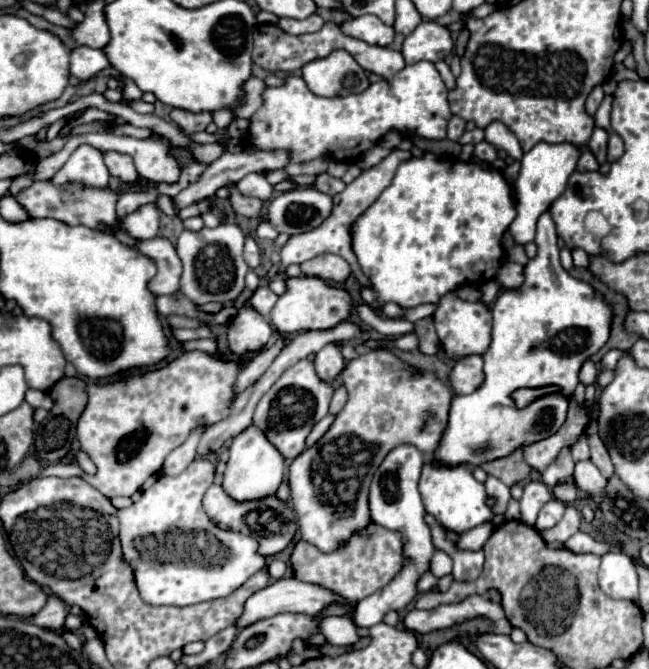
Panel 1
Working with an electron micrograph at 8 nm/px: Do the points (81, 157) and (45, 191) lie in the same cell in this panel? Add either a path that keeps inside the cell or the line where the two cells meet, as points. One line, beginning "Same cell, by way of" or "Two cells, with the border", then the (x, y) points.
Two cells, with the border (52, 179), (52, 182), (57, 185), (64, 185), (73, 181), (82, 181), (85, 185), (100, 187), (101, 189), (109, 185)

